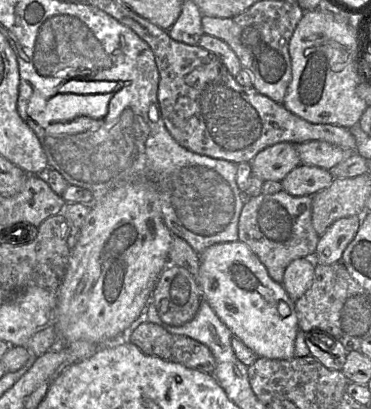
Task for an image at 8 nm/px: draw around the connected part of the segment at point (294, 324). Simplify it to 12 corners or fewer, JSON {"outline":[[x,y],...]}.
{"outline":[[240,242],[199,254],[201,296],[258,357],[291,359],[294,301]]}

